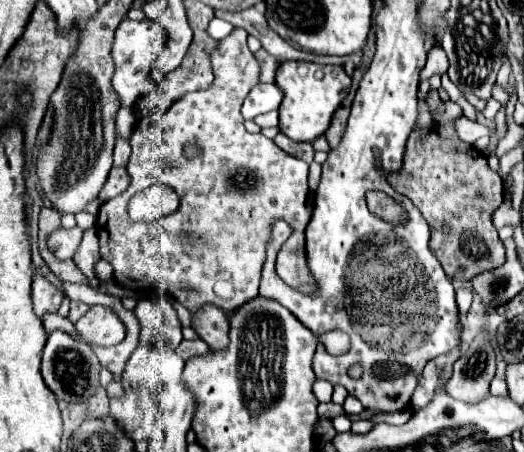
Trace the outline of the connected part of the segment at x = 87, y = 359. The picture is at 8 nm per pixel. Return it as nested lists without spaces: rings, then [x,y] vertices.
[[[55,330],[47,336],[41,374],[47,388],[51,388],[57,398],[65,400],[67,404],[81,404],[87,402],[95,394],[95,386],[99,386],[99,360],[85,342],[75,340],[61,330]]]

